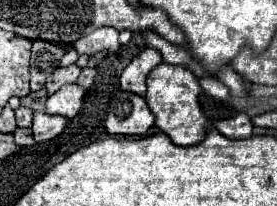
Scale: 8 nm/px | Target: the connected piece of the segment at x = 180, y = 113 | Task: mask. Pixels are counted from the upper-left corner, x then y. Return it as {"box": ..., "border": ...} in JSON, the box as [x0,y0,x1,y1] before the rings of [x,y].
{"box":[145,64,209,146],"border":[[[159,64],[147,78],[147,94],[145,100],[155,114],[155,126],[165,132],[173,144],[177,146],[193,146],[205,138],[209,120],[205,118],[199,104],[199,78],[187,66],[171,66]]]}

